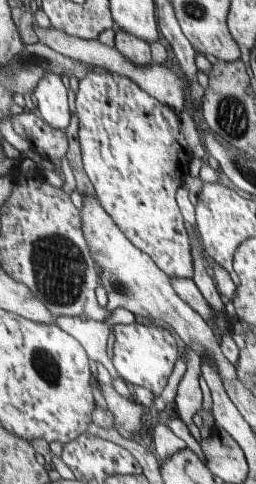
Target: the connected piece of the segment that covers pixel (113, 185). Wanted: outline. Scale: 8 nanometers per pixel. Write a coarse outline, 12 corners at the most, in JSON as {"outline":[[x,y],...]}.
{"outline":[[101,68],[80,80],[84,169],[103,208],[192,279],[179,111]]}

